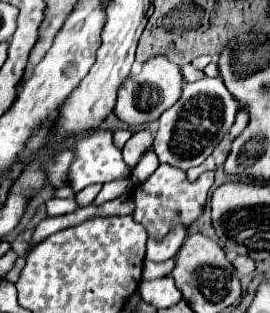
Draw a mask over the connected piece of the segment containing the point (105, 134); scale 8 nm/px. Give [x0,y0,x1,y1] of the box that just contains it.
[69,129,131,191]

